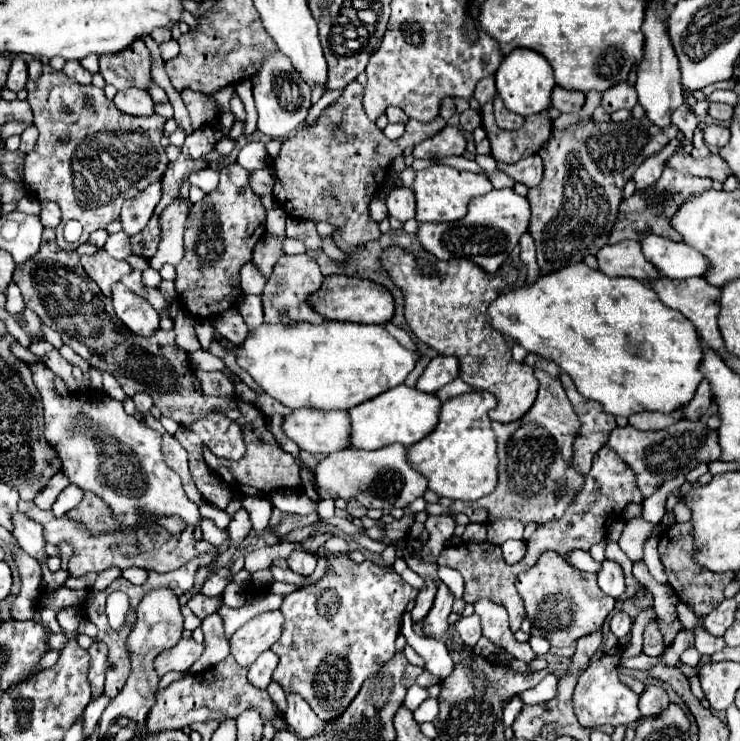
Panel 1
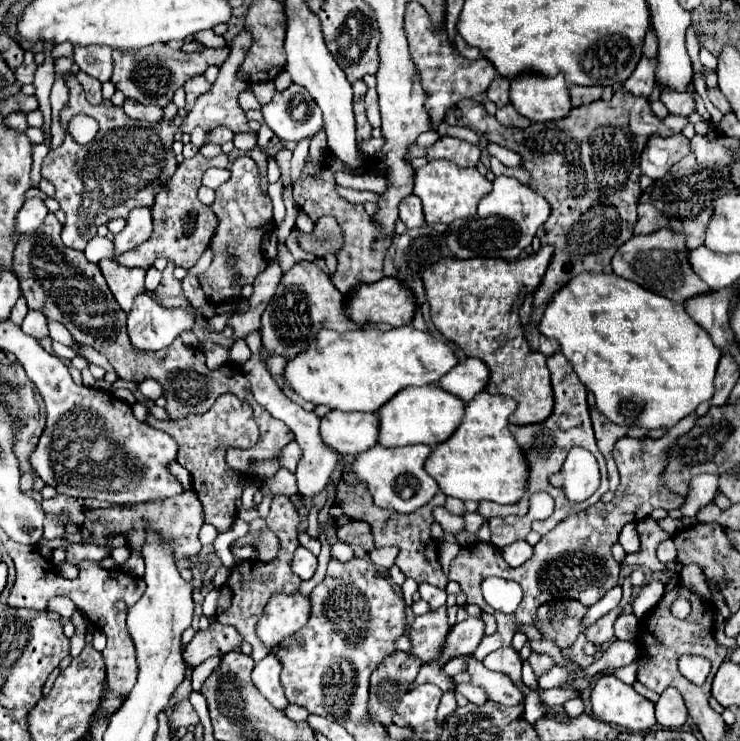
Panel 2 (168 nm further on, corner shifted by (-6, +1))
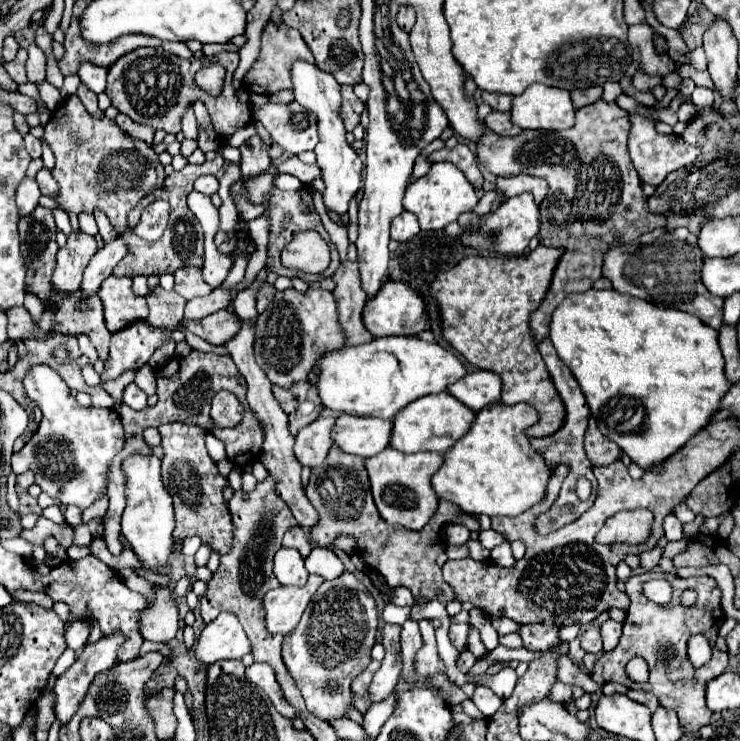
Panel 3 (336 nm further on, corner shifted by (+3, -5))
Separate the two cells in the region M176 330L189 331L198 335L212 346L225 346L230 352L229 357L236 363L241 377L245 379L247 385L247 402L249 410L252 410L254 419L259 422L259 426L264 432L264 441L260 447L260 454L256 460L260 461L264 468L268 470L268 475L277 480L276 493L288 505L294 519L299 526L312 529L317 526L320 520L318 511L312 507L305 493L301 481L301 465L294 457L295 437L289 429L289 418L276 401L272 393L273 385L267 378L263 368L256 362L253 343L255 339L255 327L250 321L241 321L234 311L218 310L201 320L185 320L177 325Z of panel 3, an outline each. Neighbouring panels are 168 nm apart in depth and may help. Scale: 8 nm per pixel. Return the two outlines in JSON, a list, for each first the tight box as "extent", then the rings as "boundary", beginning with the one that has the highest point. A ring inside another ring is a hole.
[{"extent":[176,310,242,346],"boundary":[[[218,310],[201,320],[183,319],[176,330],[192,332],[212,346],[225,346],[239,334],[242,325],[234,311]]]},{"extent":[225,321,320,529],"boundary":[[[243,321],[243,325],[236,334],[235,338],[228,341],[225,348],[230,352],[229,357],[236,363],[241,377],[245,379],[247,385],[247,402],[249,410],[252,410],[254,419],[259,422],[259,426],[264,432],[264,441],[260,447],[260,454],[256,460],[260,461],[264,468],[268,470],[268,475],[277,480],[276,493],[279,498],[283,499],[285,505],[288,505],[294,519],[299,526],[312,529],[317,526],[320,520],[318,511],[312,507],[305,493],[301,481],[301,465],[294,457],[294,441],[295,437],[289,429],[289,418],[276,401],[274,393],[272,393],[273,385],[267,378],[263,368],[256,362],[253,343],[255,339],[255,327],[250,321]]]}]

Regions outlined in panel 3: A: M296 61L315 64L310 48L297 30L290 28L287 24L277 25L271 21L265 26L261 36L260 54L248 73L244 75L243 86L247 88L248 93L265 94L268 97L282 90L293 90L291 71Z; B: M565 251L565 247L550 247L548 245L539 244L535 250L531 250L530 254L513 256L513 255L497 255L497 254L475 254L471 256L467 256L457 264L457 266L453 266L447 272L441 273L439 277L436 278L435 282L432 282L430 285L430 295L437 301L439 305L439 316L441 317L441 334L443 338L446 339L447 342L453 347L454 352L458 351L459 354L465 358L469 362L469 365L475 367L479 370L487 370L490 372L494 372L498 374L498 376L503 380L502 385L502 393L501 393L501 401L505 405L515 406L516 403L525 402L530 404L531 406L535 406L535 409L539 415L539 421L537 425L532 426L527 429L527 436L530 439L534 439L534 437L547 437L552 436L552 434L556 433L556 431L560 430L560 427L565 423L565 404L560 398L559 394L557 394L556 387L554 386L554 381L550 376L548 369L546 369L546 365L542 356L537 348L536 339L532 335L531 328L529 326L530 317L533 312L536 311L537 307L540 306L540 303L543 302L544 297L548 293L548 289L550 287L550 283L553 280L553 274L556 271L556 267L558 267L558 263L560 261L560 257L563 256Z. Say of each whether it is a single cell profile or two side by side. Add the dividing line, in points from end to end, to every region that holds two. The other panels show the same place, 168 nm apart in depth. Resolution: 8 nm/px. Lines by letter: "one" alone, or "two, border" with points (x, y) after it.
A: one
B: one

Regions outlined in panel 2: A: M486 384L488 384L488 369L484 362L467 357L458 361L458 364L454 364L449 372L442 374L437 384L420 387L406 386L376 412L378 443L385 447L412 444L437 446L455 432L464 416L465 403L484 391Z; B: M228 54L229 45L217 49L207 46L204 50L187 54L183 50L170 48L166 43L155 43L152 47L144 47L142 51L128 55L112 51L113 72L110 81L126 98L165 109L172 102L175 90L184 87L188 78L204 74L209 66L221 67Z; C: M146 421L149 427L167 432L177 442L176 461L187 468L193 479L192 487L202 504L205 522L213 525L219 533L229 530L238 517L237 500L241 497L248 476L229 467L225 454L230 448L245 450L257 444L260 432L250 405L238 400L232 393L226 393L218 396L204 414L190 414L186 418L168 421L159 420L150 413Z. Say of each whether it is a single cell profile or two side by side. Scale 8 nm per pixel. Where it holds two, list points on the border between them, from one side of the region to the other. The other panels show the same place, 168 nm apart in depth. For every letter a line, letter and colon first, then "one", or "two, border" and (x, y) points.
A: two, border (437, 383), (440, 387), (453, 393), (465, 402)
B: one
C: one

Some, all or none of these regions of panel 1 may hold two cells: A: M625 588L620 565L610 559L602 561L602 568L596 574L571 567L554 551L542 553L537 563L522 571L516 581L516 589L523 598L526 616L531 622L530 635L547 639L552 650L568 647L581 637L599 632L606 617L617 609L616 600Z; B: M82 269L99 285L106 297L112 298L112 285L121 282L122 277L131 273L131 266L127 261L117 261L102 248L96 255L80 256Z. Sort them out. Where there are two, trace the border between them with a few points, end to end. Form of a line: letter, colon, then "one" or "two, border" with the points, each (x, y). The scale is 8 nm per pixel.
A: two, border (598, 574), (598, 586), (605, 593), (616, 599)
B: one

